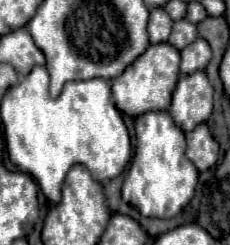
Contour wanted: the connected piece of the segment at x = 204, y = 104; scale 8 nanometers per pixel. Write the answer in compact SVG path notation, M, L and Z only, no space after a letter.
M204 71L180 77L168 111L182 131L192 131L210 117L212 93L214 89Z

